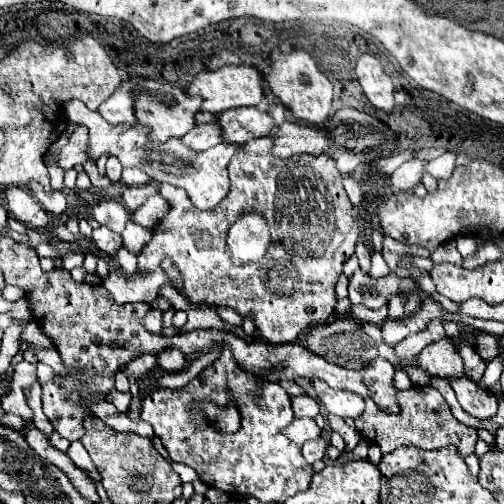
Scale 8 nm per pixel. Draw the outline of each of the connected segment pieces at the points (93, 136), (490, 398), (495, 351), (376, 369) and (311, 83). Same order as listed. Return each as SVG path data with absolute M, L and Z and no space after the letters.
M81 101L65 103L67 119L71 123L81 123L89 129L89 141L85 145L85 153L91 161L97 161L101 155L115 155L121 159L123 167L139 167L143 169L155 183L171 183L183 187L189 193L189 199L197 209L213 209L227 193L229 193L229 177L227 177L227 163L239 151L237 145L217 145L203 153L185 147L177 137L155 145L149 141L149 129L145 125L111 125L99 113L87 109Z
M455 379L451 381L451 387L457 395L457 401L469 415L479 417L479 419L491 419L497 413L499 403L497 403L495 391L477 387L469 379Z
M475 331L475 347L477 347L477 353L485 361L491 361L500 354L497 337L489 335L489 333L483 333L483 331Z
M373 359L369 367L361 369L363 381L371 391L371 399L387 413L399 413L399 401L397 393L399 389L395 387L395 365L391 365L387 359Z
M293 51L287 55L281 55L273 65L269 73L269 85L273 95L281 99L285 107L293 111L293 115L309 125L323 125L331 111L333 111L333 85L331 81L317 69L315 59L307 51Z

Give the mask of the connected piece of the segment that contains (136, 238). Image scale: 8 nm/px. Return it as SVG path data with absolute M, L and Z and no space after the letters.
M129 223L127 229L123 229L123 233L121 233L125 249L129 249L135 255L139 255L139 251L151 241L151 235L153 235L153 229L141 227L137 223Z

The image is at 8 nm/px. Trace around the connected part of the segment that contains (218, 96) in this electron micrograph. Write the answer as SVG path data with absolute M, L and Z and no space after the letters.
M223 65L217 71L203 71L191 81L187 93L191 97L195 95L203 97L201 111L211 111L211 113L223 113L235 107L253 107L253 105L259 105L263 99L263 87L259 81L259 73L253 67L245 67L245 65L239 65L239 67Z

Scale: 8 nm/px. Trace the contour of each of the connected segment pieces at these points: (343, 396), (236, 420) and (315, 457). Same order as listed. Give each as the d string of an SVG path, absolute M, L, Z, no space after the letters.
M315 381L313 383L319 401L327 407L329 413L341 417L341 419L357 419L363 409L365 409L365 399L359 397L357 393L343 391L343 389L331 389L325 381Z
M203 403L205 405L205 415L213 421L213 425L223 431L223 433L235 433L241 427L241 415L235 409L235 405L229 405L225 409L213 405L213 403Z
M319 437L319 439L315 439L315 441L307 441L301 451L303 451L305 461L307 461L309 465L313 465L315 461L321 461L321 459L325 457L327 447L329 447L329 441L327 441L325 437Z

